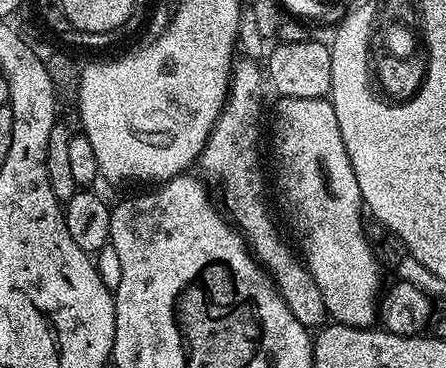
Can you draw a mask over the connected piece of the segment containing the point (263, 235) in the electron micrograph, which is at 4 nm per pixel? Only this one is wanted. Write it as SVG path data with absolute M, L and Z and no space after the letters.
M243 57L235 61L230 75L230 92L226 95L226 109L220 112L202 153L198 155L197 165L207 174L207 179L215 178L222 185L222 202L229 221L240 231L250 247L251 254L262 263L262 269L274 280L284 304L292 308L292 316L300 320L307 328L318 328L327 321L328 315L324 308L324 296L320 296L320 288L316 288L316 280L307 272L299 255L290 251L290 246L278 235L274 227L274 218L266 207L266 186L262 183L262 174L258 171L258 137L262 134L262 82L264 86L264 70L251 58Z

